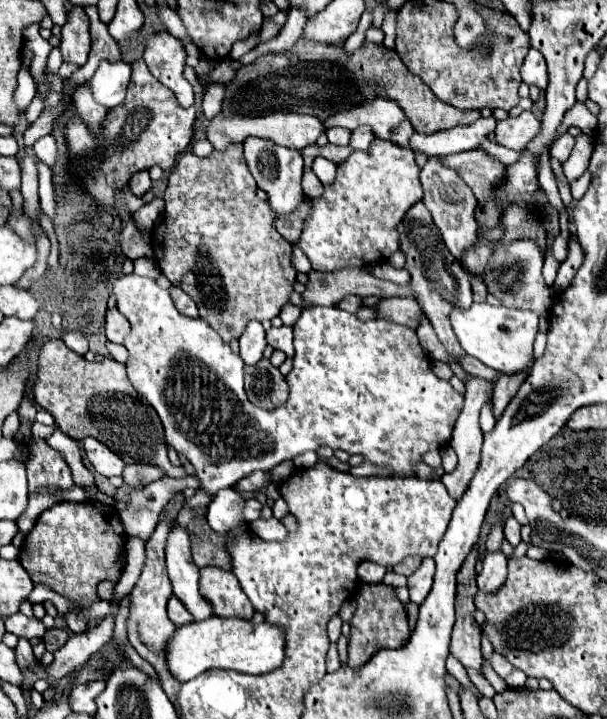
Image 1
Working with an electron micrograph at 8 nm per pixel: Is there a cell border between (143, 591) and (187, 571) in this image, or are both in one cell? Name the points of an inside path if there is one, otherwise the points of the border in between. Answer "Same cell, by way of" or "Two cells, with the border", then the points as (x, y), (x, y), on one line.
Two cells, with the border (173, 595), (171, 580), (169, 579), (168, 571), (166, 568), (165, 549), (169, 535), (173, 532), (173, 529), (176, 528), (176, 524)

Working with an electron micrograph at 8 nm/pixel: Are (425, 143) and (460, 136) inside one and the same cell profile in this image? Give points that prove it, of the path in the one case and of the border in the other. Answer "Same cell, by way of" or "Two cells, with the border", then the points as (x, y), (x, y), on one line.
Same cell, by way of (443, 144)

